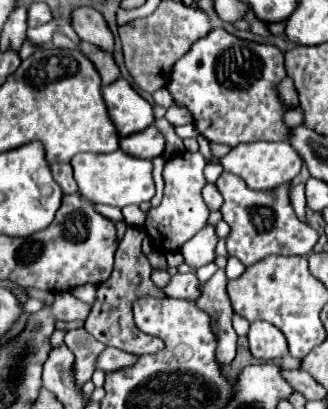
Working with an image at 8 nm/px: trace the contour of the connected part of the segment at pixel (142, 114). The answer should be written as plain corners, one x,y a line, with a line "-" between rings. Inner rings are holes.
124,78
104,86
102,96
120,136
136,134
154,124
152,106

